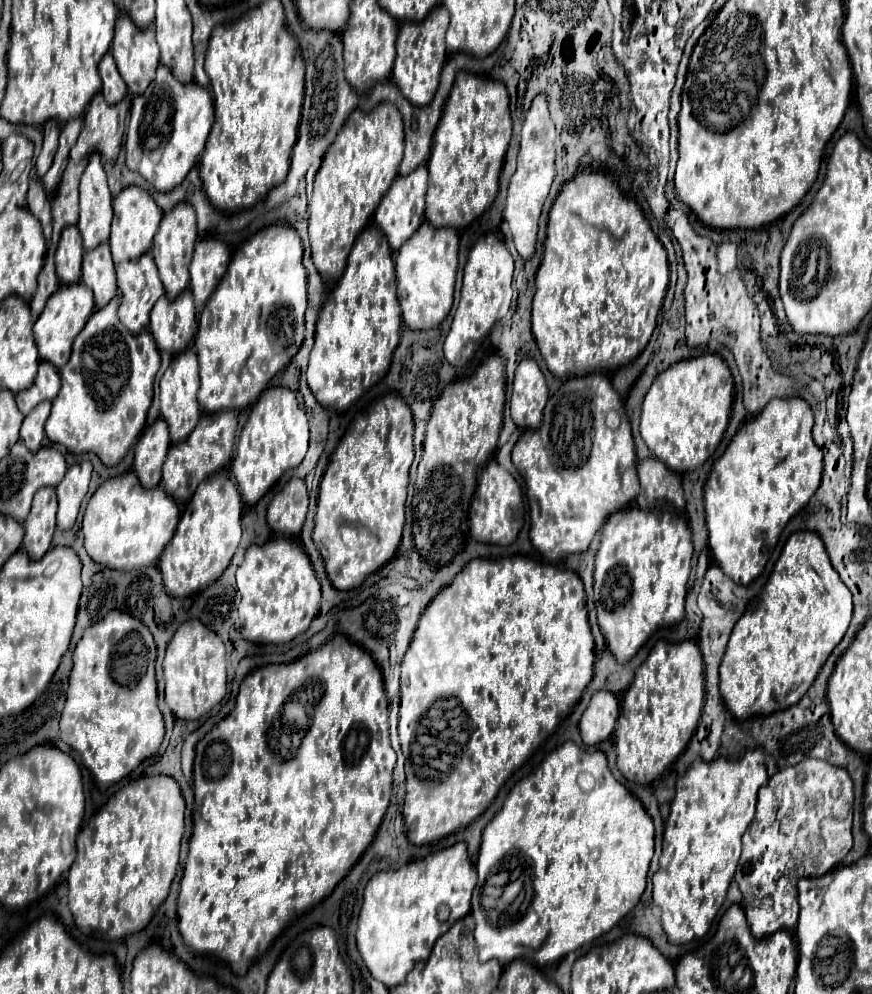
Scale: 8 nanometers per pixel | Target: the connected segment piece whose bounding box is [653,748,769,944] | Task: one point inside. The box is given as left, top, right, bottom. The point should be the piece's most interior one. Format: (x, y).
(714, 803)

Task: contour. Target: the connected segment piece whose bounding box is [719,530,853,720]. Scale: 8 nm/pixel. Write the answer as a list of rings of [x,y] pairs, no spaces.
[[[809,530],[795,532],[787,540],[779,560],[775,562],[763,592],[759,594],[759,598],[751,600],[747,612],[739,618],[731,632],[731,640],[719,668],[719,692],[727,708],[743,720],[749,716],[767,714],[793,706],[809,690],[827,656],[841,642],[843,634],[849,628],[851,614],[851,592],[847,590],[847,586],[843,586],[839,574],[833,570],[821,536]]]

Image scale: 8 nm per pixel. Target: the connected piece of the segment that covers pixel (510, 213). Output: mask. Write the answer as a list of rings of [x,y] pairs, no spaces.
[[[537,94],[531,108],[525,114],[521,128],[521,150],[517,156],[517,170],[513,172],[507,188],[507,204],[503,210],[503,220],[509,224],[515,248],[523,258],[531,258],[537,242],[537,222],[541,216],[543,202],[549,194],[555,176],[555,124],[549,114],[547,94]]]

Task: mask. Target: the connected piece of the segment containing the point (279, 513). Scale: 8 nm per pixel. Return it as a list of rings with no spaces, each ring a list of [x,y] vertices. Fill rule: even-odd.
[[[291,478],[281,492],[275,494],[267,508],[267,522],[277,534],[299,534],[307,516],[309,496],[301,478]]]

